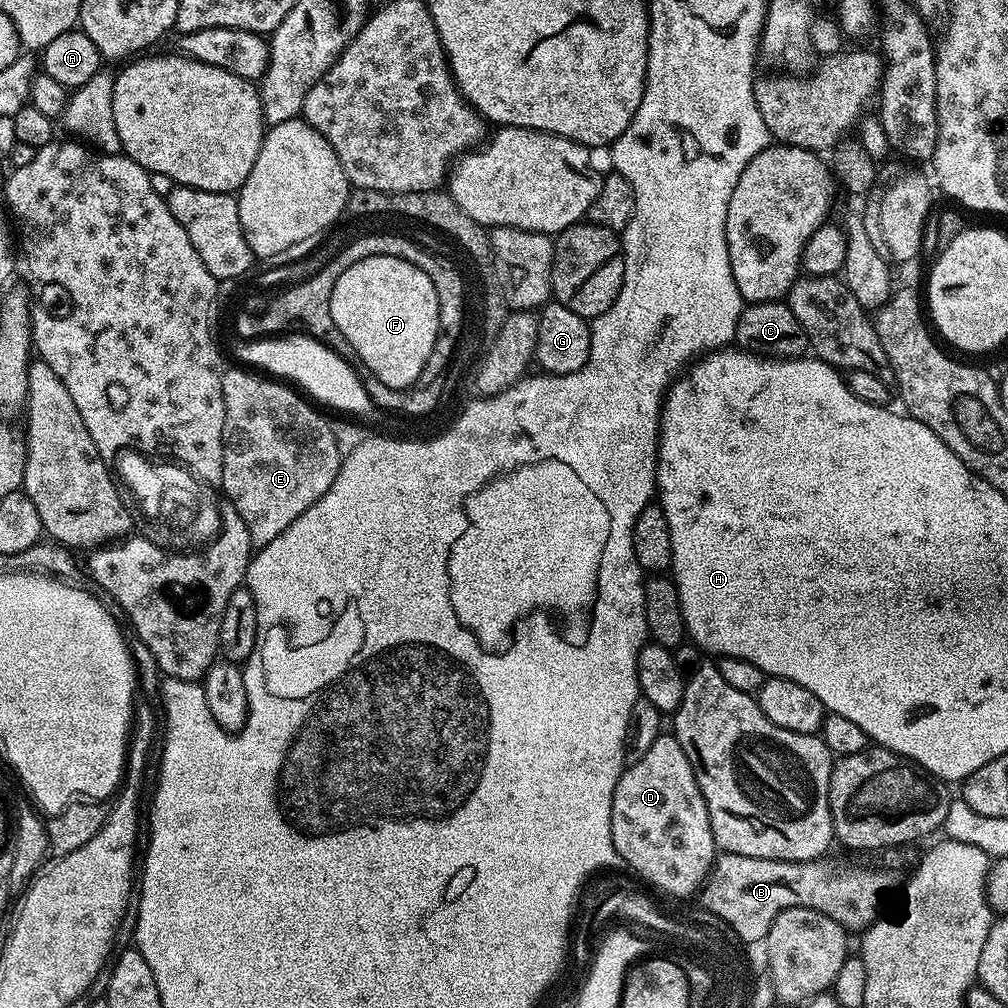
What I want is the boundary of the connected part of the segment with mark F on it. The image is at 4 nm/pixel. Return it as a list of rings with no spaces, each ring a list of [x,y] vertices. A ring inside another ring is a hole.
[[[371,256],[362,262],[354,262],[354,266],[350,266],[350,270],[346,270],[346,274],[342,274],[342,278],[338,278],[338,282],[334,282],[333,296],[330,298],[330,314],[334,326],[338,326],[338,330],[342,330],[342,334],[346,334],[346,342],[350,342],[350,346],[354,346],[354,350],[358,350],[358,358],[362,358],[362,362],[390,388],[409,389],[412,387],[419,375],[422,374],[431,351],[435,349],[436,336],[439,334],[438,297],[433,283],[418,266],[393,256]]]

